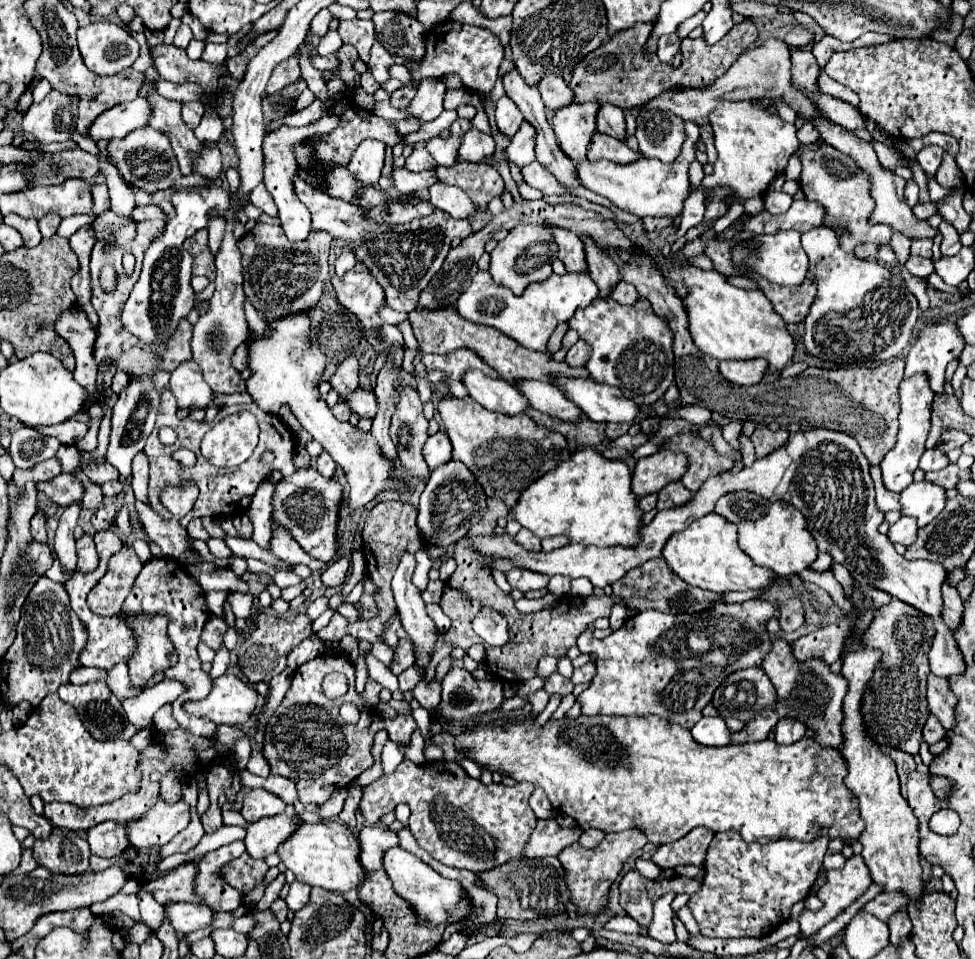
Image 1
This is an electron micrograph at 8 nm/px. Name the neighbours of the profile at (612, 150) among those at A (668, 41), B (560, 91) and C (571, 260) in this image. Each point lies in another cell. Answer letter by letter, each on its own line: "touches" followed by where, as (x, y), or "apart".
A: apart
B: apart
C: apart

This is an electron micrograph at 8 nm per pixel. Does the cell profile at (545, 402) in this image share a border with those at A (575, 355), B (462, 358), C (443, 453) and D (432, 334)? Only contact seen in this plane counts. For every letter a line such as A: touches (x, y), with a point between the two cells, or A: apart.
A: apart
B: apart
C: apart
D: touches (531, 378)

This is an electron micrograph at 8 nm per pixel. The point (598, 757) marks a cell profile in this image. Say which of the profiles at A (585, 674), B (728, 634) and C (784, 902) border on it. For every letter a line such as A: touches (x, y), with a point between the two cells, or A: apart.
A: apart
B: touches (640, 715)
C: touches (774, 840)

